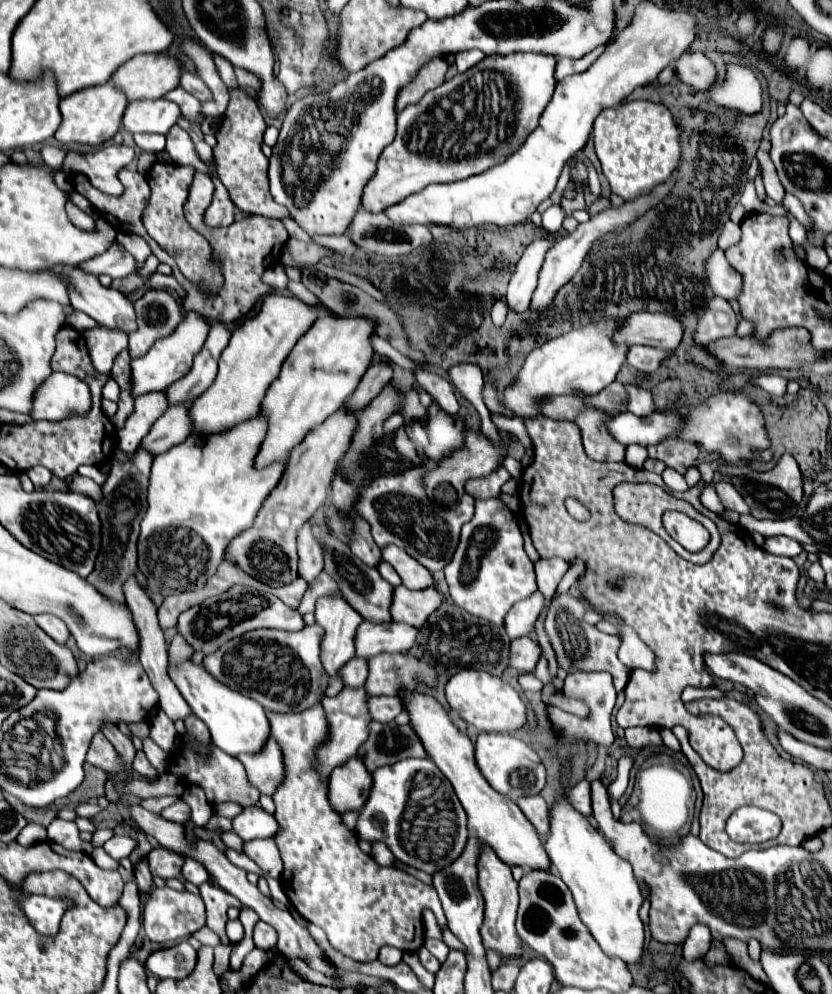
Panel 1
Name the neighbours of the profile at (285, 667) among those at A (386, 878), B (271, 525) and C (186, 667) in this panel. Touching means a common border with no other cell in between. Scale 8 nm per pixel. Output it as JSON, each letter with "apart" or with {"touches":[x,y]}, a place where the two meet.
{"A":{"touches":[294,711]},"B":"apart","C":{"touches":[231,687]}}

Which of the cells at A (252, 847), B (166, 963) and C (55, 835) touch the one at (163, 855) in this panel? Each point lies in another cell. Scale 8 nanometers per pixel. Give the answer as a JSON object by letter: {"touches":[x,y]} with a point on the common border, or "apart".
{"A":"apart","B":"apart","C":"apart"}

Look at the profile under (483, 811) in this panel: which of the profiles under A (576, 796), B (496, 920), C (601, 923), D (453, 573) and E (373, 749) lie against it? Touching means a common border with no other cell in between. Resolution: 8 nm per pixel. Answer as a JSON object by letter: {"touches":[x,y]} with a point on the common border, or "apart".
{"A":"apart","B":{"touches":[497,855]},"C":{"touches":[547,855]},"D":"apart","E":{"touches":[420,739]}}

